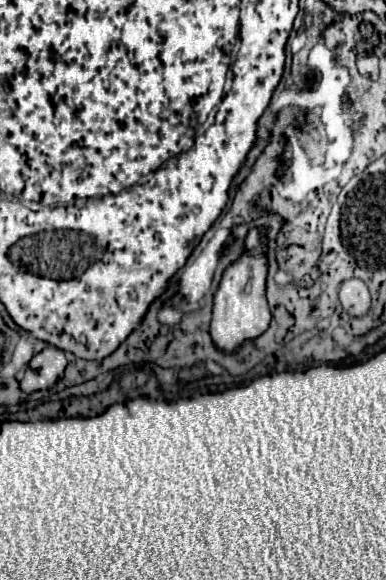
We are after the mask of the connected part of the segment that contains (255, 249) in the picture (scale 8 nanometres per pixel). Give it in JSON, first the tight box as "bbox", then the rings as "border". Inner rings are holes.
{"bbox":[211,230,271,354],"border":[[[251,230],[247,240],[245,240],[245,250],[247,254],[243,254],[243,258],[239,262],[235,262],[233,266],[229,266],[223,274],[223,280],[219,284],[219,290],[215,292],[215,302],[213,302],[213,320],[211,320],[211,338],[217,350],[233,354],[237,352],[245,340],[255,340],[257,336],[261,336],[271,322],[271,312],[267,306],[267,298],[265,298],[265,276],[267,276],[267,258],[265,258],[265,242],[261,236],[261,230]]]}

